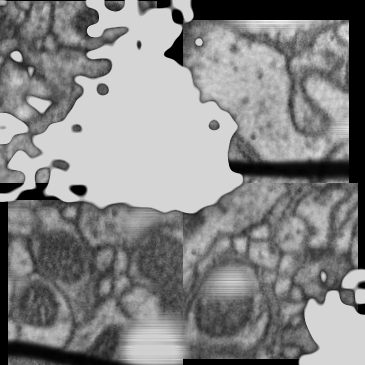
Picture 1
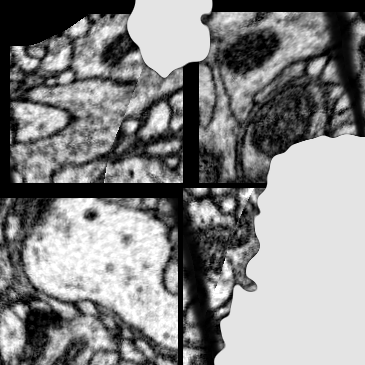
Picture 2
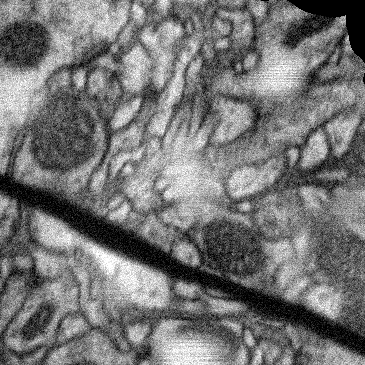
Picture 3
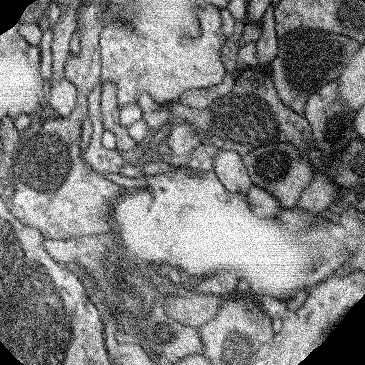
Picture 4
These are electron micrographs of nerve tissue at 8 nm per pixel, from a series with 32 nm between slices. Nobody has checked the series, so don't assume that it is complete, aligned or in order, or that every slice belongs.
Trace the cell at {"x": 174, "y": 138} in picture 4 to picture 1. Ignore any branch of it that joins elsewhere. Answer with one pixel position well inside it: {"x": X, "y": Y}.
{"x": 16, "y": 219}

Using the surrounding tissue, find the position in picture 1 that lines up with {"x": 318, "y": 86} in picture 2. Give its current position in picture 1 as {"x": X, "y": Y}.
{"x": 250, "y": 267}

